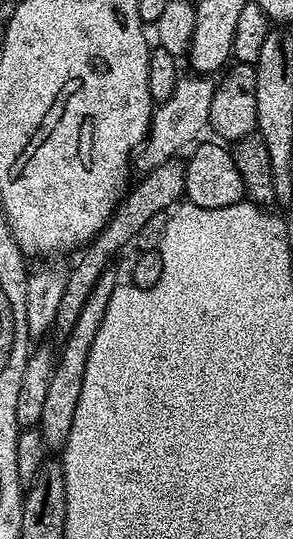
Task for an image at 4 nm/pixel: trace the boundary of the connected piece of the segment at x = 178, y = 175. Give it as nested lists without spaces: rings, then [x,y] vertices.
[[[179,157],[169,159],[168,162],[151,169],[145,176],[147,177],[142,182],[129,189],[130,194],[128,192],[123,201],[115,208],[109,223],[81,251],[83,254],[75,268],[71,267],[69,269],[64,295],[60,298],[59,311],[56,314],[54,327],[56,332],[60,331],[60,334],[65,334],[72,330],[72,326],[76,324],[76,320],[84,308],[84,303],[88,302],[88,295],[96,286],[96,282],[108,270],[111,265],[109,263],[119,254],[120,250],[124,246],[129,247],[133,243],[135,235],[140,232],[141,227],[153,215],[173,209],[185,197],[186,168],[183,159]]]

